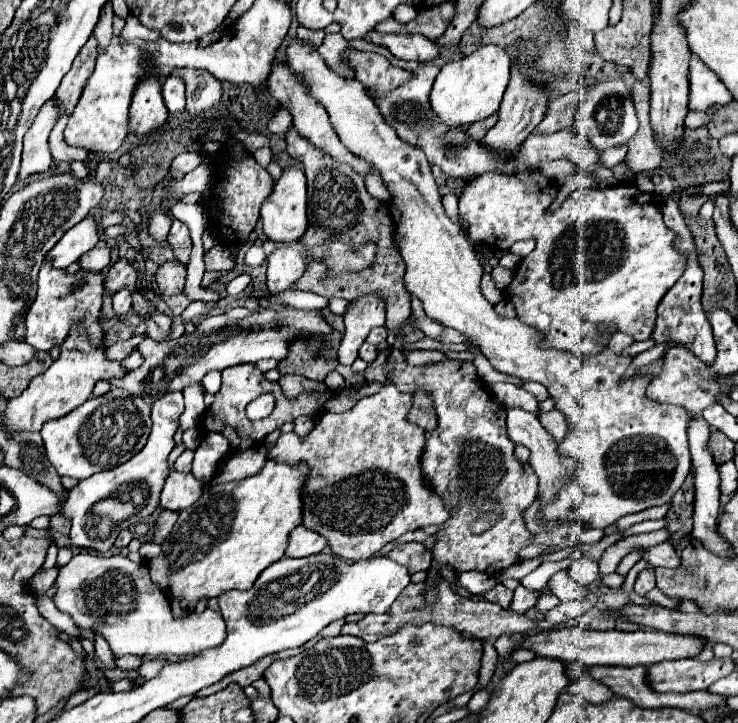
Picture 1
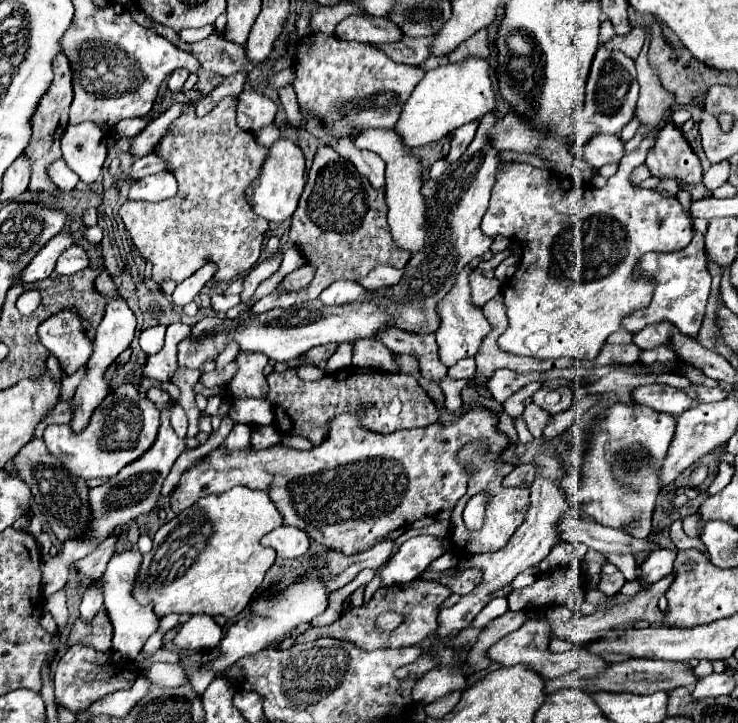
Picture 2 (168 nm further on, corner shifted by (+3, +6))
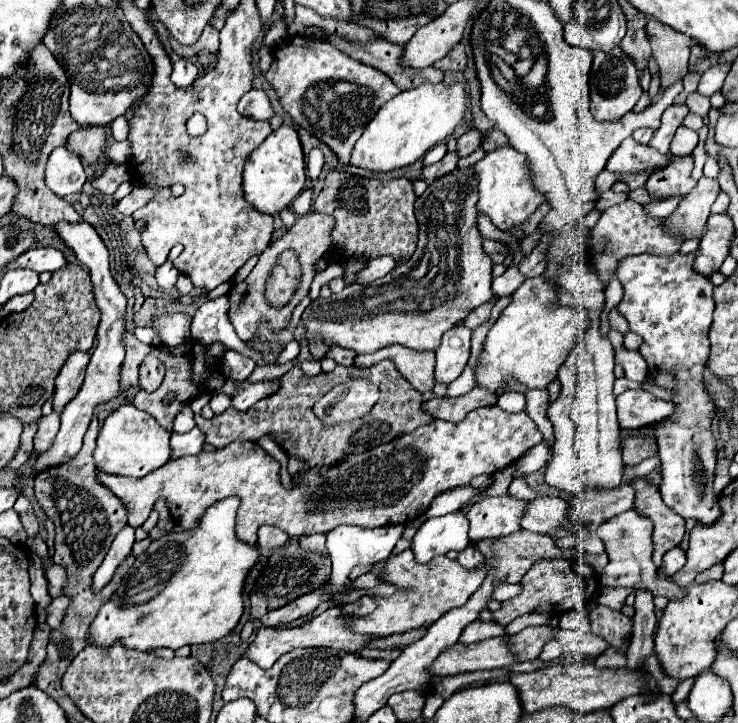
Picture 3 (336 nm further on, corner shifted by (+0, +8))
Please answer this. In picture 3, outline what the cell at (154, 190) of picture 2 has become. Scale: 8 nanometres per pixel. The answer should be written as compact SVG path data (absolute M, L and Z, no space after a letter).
M135 186L131 190L131 194L127 194L123 200L117 202L117 210L123 214L123 216L131 216L137 208L141 208L143 204L147 204L147 200L151 196L155 196L157 188L147 188L147 186Z

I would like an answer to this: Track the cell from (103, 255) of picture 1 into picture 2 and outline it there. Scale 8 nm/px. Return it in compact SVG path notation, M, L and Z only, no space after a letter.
M70 246L56 262L56 274L74 274L90 266L90 258L82 246Z

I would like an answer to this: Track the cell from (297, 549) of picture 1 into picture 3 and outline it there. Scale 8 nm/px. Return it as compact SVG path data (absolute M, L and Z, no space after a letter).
M263 524L257 532L259 540L257 540L257 546L259 548L265 548L265 550L275 550L279 548L281 544L285 544L289 540L287 532L283 532L281 528L275 528L275 526L269 526L269 524Z

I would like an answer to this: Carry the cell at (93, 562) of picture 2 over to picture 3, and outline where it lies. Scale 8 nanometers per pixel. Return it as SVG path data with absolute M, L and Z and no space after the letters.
M55 598L55 600L47 606L47 624L49 624L51 628L61 626L63 616L65 616L65 610L67 610L67 604L69 604L69 598Z

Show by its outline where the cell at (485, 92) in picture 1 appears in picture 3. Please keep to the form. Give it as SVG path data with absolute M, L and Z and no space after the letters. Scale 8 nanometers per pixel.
M455 82L453 86L445 84L423 84L411 90L399 92L387 104L379 108L373 120L363 130L351 152L351 166L365 168L371 172L391 172L397 168L405 168L419 160L425 152L429 152L437 142L445 140L453 134L453 130L461 124L467 90L463 84Z

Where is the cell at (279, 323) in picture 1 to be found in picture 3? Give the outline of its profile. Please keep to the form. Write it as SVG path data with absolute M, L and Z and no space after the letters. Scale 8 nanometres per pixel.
M471 168L453 170L429 184L415 202L419 242L409 262L395 266L387 276L371 284L351 284L341 294L311 302L301 316L307 324L307 336L321 334L327 342L359 354L375 352L389 344L435 352L441 336L455 324L463 324L471 308L495 300L491 290L493 264L481 248L475 204L477 178Z

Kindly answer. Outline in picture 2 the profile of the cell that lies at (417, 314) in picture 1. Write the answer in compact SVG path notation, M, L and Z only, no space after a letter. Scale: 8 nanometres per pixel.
M340 280L334 282L332 286L328 286L322 294L320 294L320 302L330 304L330 306L338 306L344 302L360 302L360 298L372 298L372 290L364 290L360 284L356 282L348 282L348 280Z

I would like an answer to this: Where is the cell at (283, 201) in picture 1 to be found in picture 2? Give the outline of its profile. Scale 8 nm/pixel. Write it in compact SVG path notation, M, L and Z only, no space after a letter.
M280 138L272 144L268 158L262 164L260 178L254 180L252 186L248 188L248 202L258 216L266 218L268 222L280 224L292 218L294 210L298 208L298 200L304 190L304 184L306 184L306 166L304 166L302 150L292 140Z

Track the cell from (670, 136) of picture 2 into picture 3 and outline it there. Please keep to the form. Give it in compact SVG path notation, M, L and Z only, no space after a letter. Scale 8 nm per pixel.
M693 156L687 158L673 158L669 160L669 164L657 172L653 172L647 180L647 190L653 196L659 198L671 198L671 196L681 196L681 188L683 192L687 192L689 188L695 188L695 180L691 178L691 168L693 168Z

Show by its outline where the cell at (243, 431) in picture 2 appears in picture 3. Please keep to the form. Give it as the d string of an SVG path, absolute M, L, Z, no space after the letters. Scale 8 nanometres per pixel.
M241 380L237 382L237 392L233 394L233 406L237 410L247 410L249 406L253 406L253 402L259 402L261 398L275 392L277 386L279 386L279 380L271 380L271 382Z

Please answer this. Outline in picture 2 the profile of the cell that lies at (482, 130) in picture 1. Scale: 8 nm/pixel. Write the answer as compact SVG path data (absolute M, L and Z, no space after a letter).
M476 120L476 122L468 122L468 126L460 126L460 130L454 132L452 148L450 148L448 156L446 156L448 162L454 162L454 160L458 160L458 158L464 154L464 150L468 148L468 144L472 142L472 138L474 138L474 134L476 134L478 122L480 122L480 120Z

